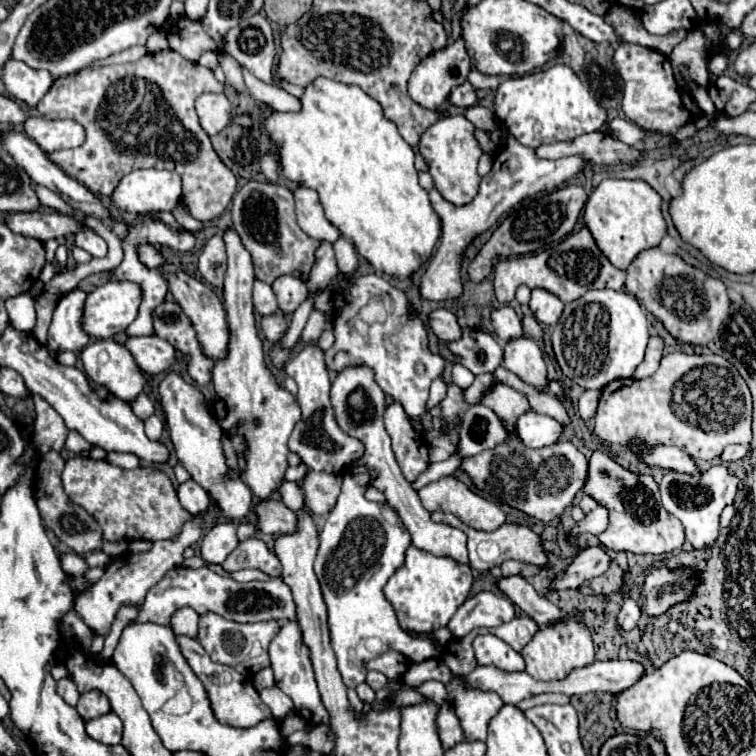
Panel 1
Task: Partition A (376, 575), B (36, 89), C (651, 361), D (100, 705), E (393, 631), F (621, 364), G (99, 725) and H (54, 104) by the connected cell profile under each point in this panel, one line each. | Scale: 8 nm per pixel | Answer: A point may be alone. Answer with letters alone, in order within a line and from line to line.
A E
B
C
D
F
G
H

